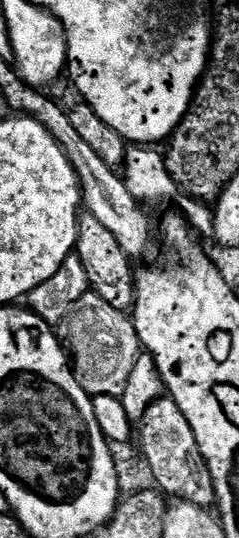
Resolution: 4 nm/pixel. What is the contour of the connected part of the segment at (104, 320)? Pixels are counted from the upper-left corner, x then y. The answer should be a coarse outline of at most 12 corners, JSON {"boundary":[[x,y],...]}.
{"boundary":[[85,294],[61,342],[87,395],[122,397],[141,353],[135,321]]}

